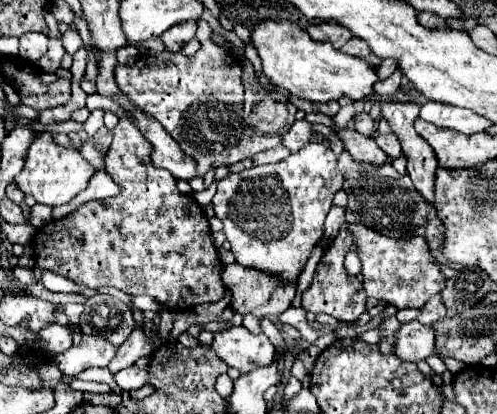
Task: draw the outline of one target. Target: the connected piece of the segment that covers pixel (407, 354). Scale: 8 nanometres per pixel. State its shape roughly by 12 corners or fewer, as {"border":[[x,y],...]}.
{"border":[[418,321],[394,333],[394,355],[404,363],[434,355],[434,331]]}

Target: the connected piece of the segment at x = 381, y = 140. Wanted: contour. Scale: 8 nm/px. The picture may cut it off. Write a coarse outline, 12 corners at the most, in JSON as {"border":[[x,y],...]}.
{"border":[[378,135],[376,143],[392,161],[402,155],[396,135]]}

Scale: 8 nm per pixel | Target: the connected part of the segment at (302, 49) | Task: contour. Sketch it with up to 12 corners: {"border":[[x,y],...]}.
{"border":[[262,21],[264,75],[314,103],[370,99],[374,65]]}

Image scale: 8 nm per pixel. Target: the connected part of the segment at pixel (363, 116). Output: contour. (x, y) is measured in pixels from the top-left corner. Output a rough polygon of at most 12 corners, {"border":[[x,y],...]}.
{"border":[[368,113],[354,117],[354,129],[366,137],[376,135]]}

